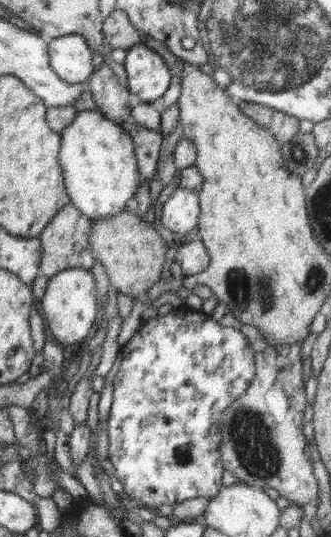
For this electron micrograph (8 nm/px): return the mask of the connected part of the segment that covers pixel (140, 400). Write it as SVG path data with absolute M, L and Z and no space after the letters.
M187 309L187 317L169 313L158 316L149 321L143 320L141 326L137 329L131 340L121 349L121 365L119 372L115 375L113 384L113 398L107 425L109 426L109 446L108 454L111 465L115 467L115 476L122 482L125 496L139 501L141 505L152 510L157 510L161 505L175 505L193 498L205 498L210 500L215 497L222 485L221 477L224 467L221 463L221 422L220 417L223 410L226 410L233 400L245 393L247 387L255 378L255 355L252 347L245 335L233 327L221 326L213 320L209 314L202 310L193 311Z

